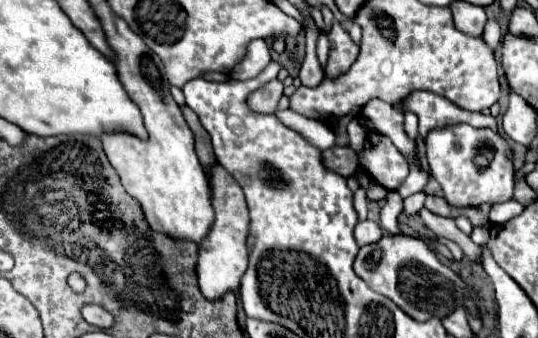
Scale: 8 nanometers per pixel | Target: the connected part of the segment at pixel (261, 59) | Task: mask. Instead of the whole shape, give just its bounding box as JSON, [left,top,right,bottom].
[230,39,272,79]

